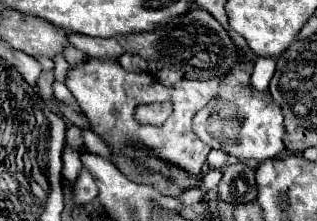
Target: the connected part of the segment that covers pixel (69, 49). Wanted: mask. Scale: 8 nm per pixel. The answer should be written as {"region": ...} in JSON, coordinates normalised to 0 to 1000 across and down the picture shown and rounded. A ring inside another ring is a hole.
{"region":[[[211,204],[211,213],[205,213],[199,258],[211,267],[211,285],[218,285],[218,294],[243,294],[243,285],[256,285],[262,267],[274,267],[274,249],[268,249],[268,240],[249,240],[230,204]]]}

